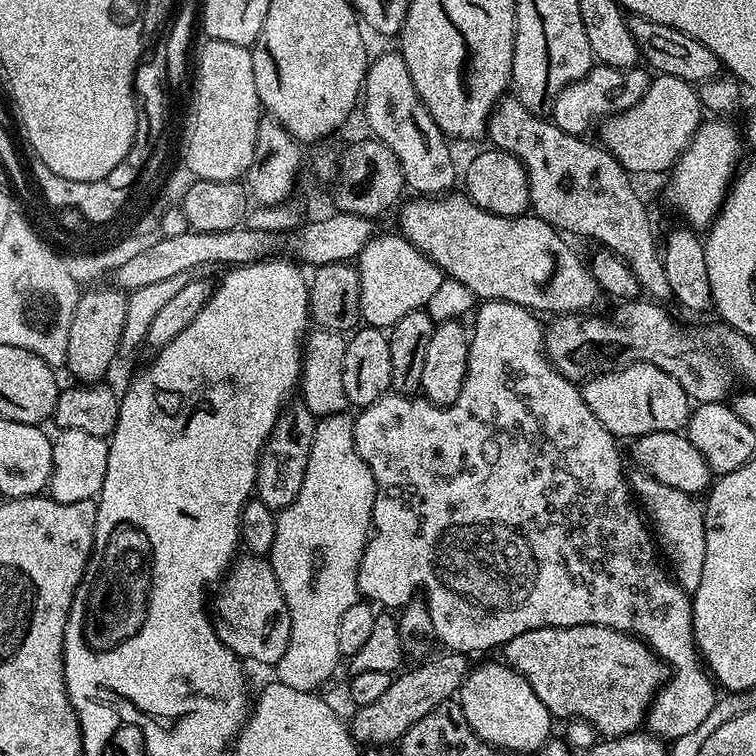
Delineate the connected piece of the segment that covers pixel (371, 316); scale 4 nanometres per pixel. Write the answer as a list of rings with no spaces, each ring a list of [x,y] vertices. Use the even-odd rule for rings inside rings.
[[[399,234],[373,235],[359,254],[358,271],[363,323],[381,330],[391,329],[393,324],[406,318],[406,314],[421,311],[446,278],[434,261]]]

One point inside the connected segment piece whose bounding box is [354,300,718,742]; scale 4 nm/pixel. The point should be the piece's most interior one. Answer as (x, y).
(509, 508)

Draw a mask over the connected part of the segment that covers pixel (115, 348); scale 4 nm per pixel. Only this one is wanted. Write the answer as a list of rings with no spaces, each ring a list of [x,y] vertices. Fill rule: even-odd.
[[[117,287],[98,288],[75,301],[74,318],[71,319],[70,335],[67,339],[66,368],[79,383],[97,383],[104,378],[120,350],[121,334],[125,328],[127,295]]]

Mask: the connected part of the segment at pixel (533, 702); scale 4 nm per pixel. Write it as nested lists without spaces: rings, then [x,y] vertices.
[[[507,663],[500,664],[482,664],[478,668],[473,667],[468,675],[464,678],[464,685],[460,687],[458,699],[462,710],[466,714],[466,722],[470,722],[478,735],[488,744],[492,744],[495,748],[503,748],[509,753],[512,752],[528,752],[535,753],[537,748],[549,739],[548,731],[552,728],[554,717],[548,711],[538,694],[534,694],[534,690],[530,686],[530,682],[526,682],[526,678],[521,672],[517,672],[515,668],[508,667]]]

